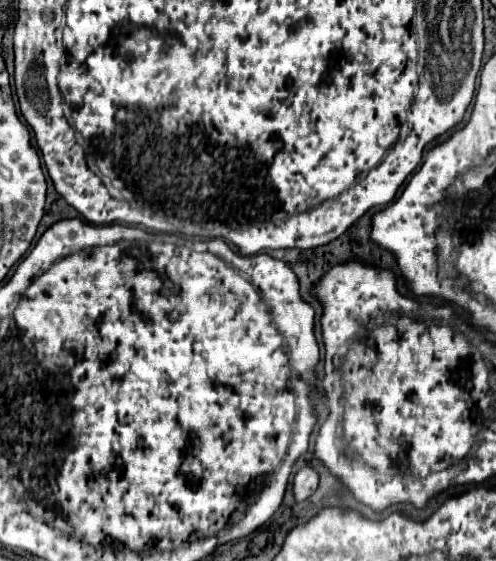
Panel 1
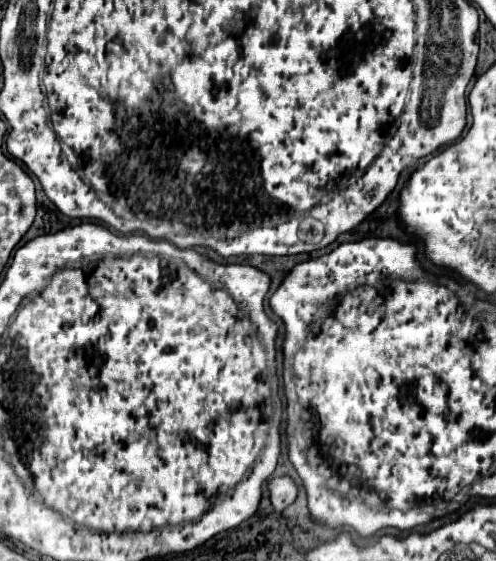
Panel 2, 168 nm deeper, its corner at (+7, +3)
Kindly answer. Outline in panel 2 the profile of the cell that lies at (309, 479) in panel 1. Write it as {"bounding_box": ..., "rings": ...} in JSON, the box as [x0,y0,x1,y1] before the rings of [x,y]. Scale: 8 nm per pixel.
{"bounding_box":[269,477,297,511],"rings":[[[277,477],[269,481],[269,495],[271,495],[271,503],[275,511],[283,511],[285,507],[289,507],[295,497],[297,497],[297,485],[291,477]]]}

